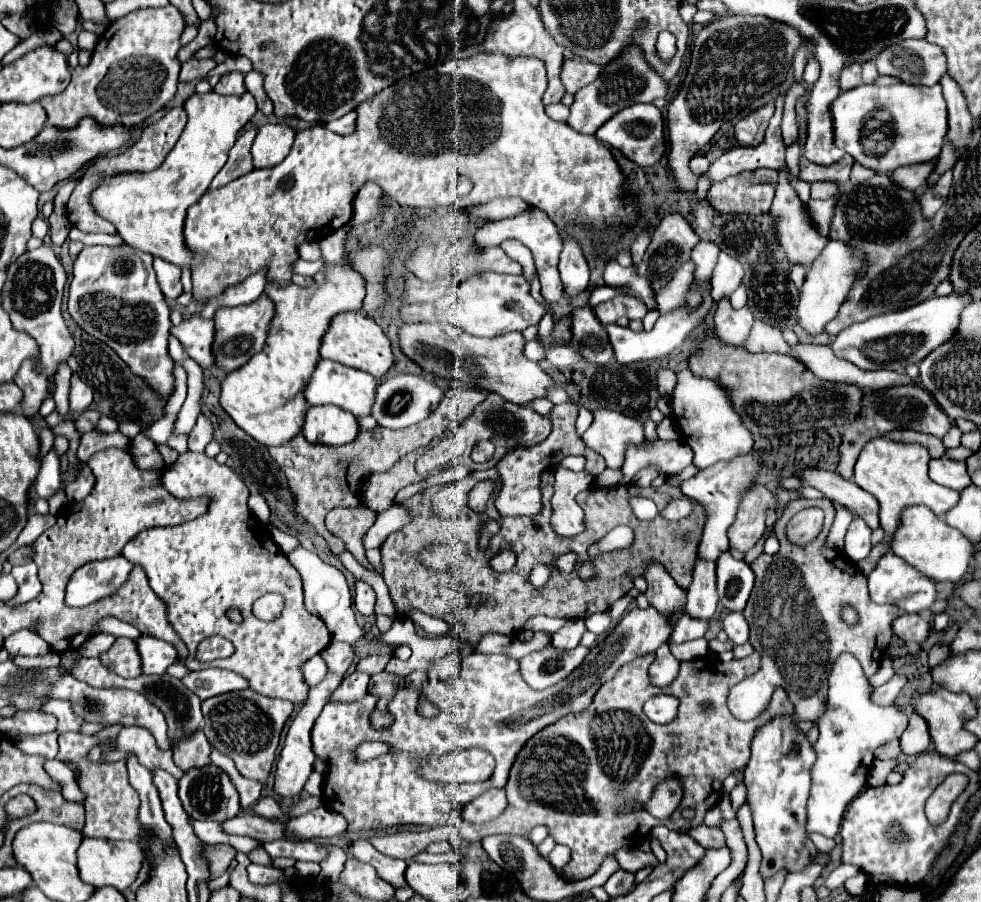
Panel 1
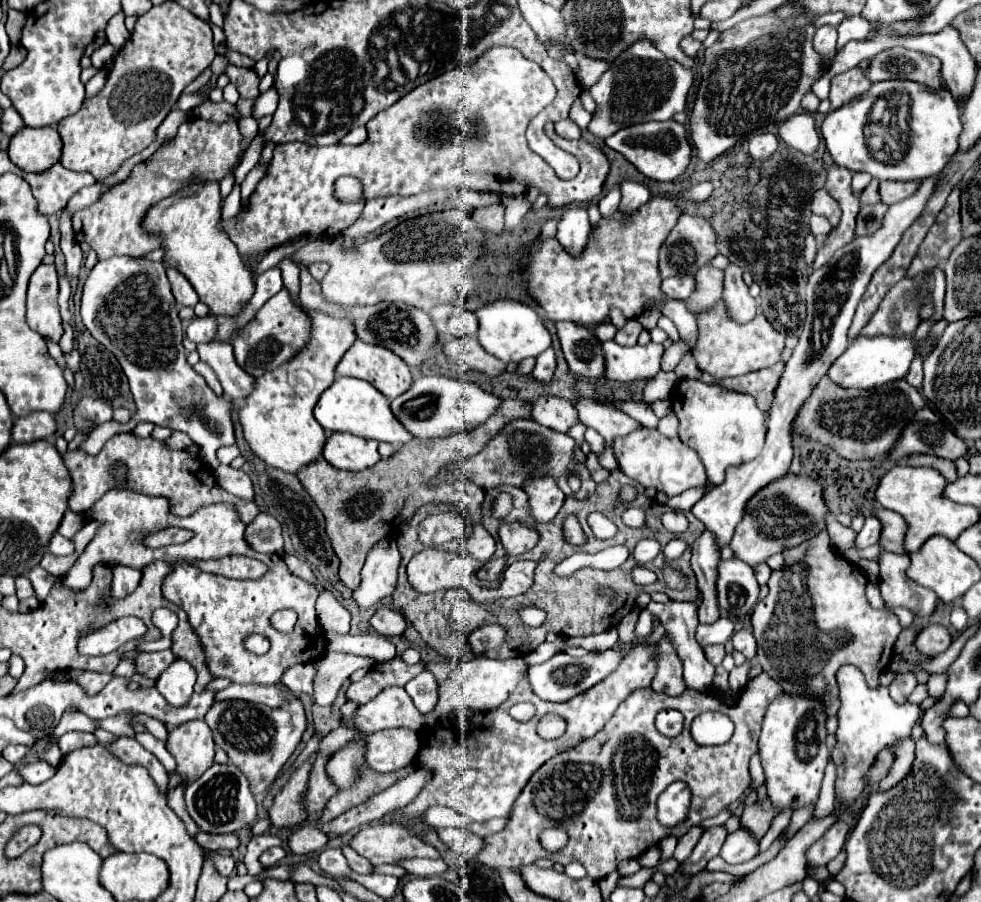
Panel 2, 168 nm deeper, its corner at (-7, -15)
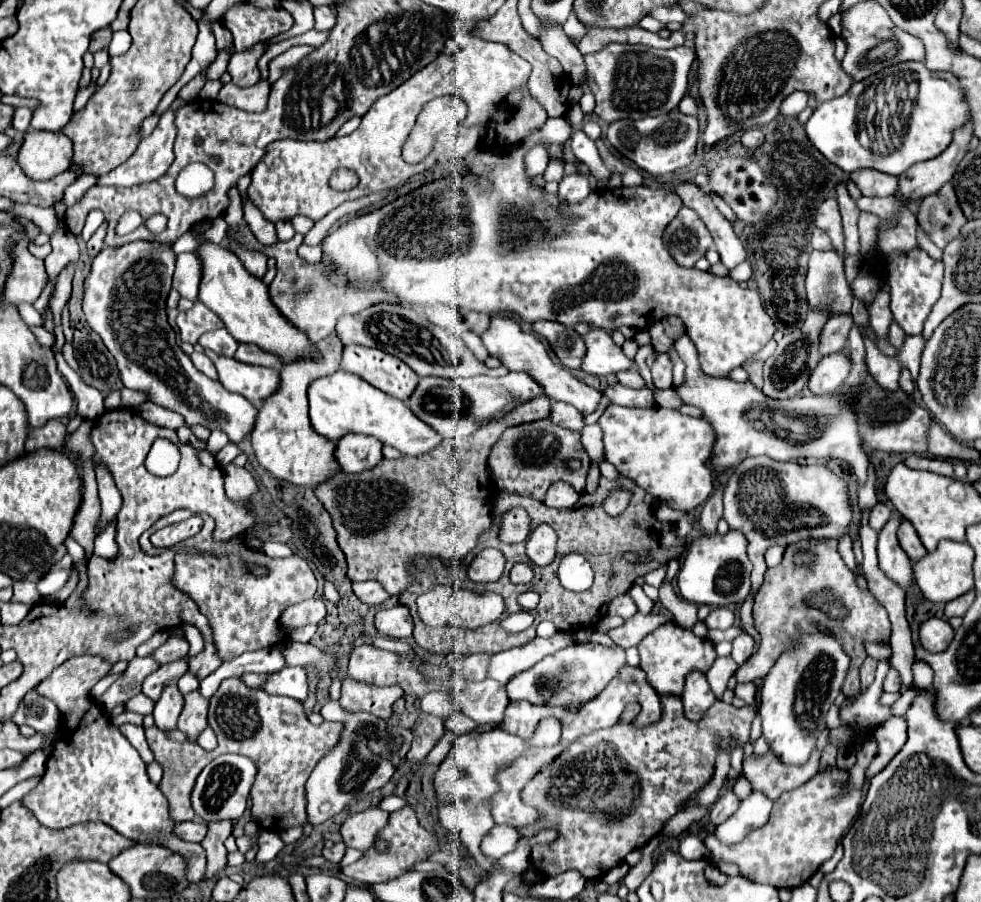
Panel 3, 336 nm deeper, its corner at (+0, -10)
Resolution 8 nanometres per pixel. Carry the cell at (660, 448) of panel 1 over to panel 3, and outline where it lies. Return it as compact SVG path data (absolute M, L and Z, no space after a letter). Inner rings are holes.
M609 406L599 418L599 424L605 432L605 458L653 498L669 502L673 510L681 512L695 510L709 498L713 490L709 458L715 432L707 420L661 406L647 410Z

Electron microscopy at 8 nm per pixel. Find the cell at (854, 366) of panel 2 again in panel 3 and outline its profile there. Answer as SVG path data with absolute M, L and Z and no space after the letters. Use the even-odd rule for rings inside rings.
M843 354L825 356L819 360L817 368L811 372L809 390L817 396L837 392L839 384L847 378L849 370L851 370L851 362Z

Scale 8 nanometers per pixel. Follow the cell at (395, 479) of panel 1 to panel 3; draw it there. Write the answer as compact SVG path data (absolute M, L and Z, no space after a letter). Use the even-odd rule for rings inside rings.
M549 418L505 430L505 434L493 446L489 456L489 472L501 490L509 494L535 498L539 502L543 502L547 488L557 480L571 482L577 492L583 492L587 470L589 470L589 456L581 446L579 434L555 426ZM567 460L583 460L583 466L579 470L571 470L567 466Z

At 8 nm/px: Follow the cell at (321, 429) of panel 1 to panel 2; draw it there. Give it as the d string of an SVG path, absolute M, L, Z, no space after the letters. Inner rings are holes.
M330 433L324 443L322 457L336 469L362 471L380 461L376 447L378 443L370 439L350 433Z

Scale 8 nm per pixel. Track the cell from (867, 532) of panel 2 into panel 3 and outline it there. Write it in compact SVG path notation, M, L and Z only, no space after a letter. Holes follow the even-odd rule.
M877 502L877 504L873 506L873 510L871 510L871 518L869 518L871 528L873 528L875 532L879 532L887 520L889 520L889 518L887 518L887 504Z

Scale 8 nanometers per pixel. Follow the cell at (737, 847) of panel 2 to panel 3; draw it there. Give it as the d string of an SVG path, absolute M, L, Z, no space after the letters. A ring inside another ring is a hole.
M753 790L739 806L739 810L723 824L715 828L715 834L725 844L741 842L749 832L763 826L769 818L773 802L763 794Z

